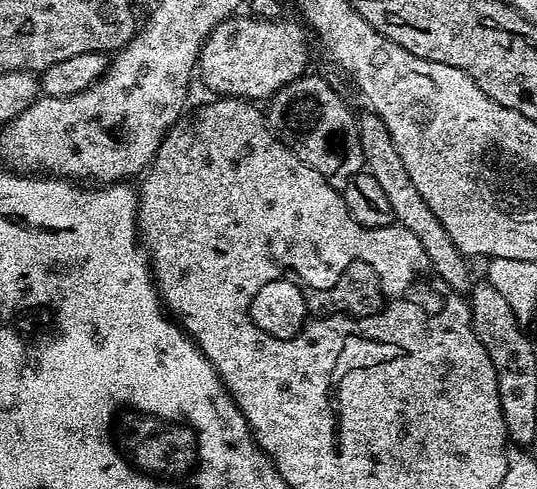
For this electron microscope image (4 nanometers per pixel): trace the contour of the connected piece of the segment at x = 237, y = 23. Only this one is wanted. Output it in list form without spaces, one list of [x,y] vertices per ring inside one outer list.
[[[232,16],[216,26],[199,53],[198,69],[203,70],[203,78],[207,86],[219,96],[242,98],[244,100],[270,99],[284,86],[304,77],[307,66],[307,38],[303,35],[304,27],[295,22],[262,22],[259,18],[243,18]]]

